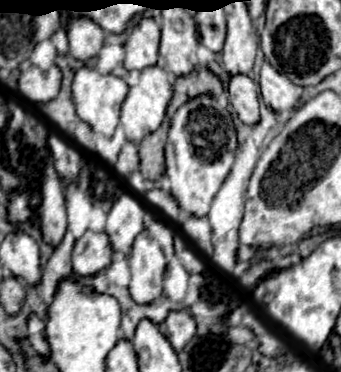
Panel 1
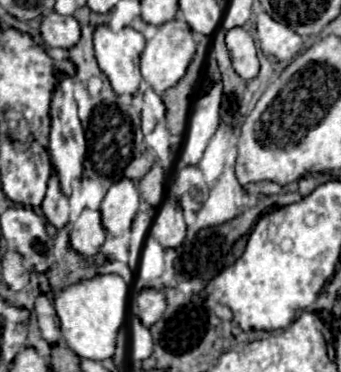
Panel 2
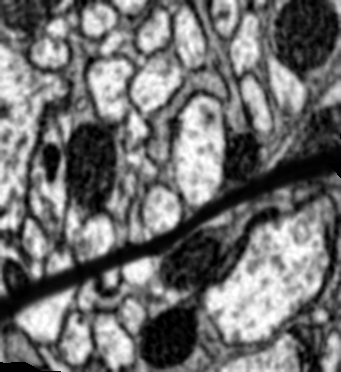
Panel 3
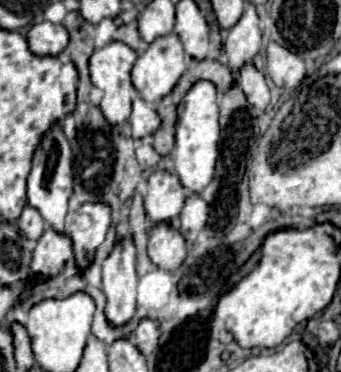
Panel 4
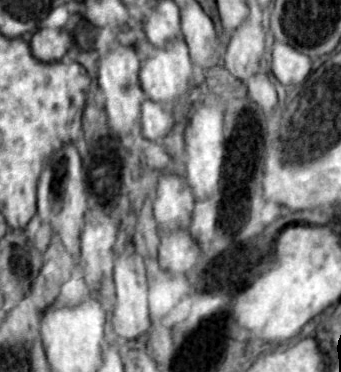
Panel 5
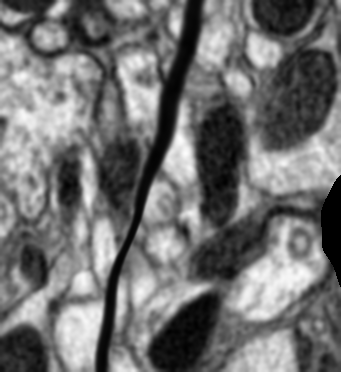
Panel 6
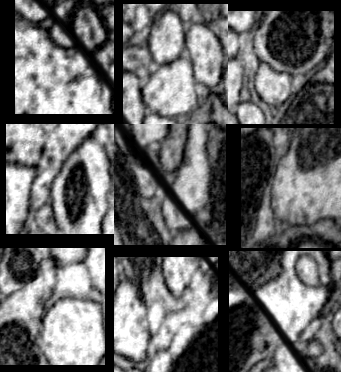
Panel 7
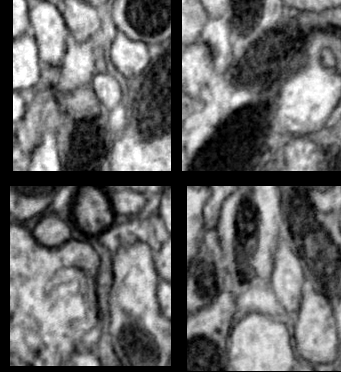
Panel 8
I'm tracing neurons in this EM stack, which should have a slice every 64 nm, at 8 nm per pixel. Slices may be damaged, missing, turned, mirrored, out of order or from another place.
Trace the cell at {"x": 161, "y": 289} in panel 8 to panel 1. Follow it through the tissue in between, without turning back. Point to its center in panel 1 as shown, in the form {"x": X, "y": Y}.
{"x": 127, "y": 163}

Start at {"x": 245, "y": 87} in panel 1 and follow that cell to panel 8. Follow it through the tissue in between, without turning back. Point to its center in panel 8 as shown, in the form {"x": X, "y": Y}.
{"x": 109, "y": 94}

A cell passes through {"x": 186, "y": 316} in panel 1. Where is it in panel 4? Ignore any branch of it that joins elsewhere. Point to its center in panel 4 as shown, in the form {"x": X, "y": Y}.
{"x": 147, "y": 336}

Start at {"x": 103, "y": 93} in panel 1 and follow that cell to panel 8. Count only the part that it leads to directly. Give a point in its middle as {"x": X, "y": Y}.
{"x": 145, "y": 341}

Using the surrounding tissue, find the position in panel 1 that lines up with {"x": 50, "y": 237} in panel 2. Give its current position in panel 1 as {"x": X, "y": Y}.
{"x": 47, "y": 268}

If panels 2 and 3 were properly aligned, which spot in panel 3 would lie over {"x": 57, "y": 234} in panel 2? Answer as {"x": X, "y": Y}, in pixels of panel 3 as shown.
{"x": 34, "y": 263}

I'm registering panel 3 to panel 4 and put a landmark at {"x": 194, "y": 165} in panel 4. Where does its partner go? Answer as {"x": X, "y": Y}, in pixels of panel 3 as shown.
{"x": 195, "y": 186}

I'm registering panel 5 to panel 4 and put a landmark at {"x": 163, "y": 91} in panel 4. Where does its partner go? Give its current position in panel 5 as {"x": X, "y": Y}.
{"x": 169, "y": 91}

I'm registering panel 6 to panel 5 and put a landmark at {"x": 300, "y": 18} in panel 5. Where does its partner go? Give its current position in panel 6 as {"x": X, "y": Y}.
{"x": 274, "y": 3}

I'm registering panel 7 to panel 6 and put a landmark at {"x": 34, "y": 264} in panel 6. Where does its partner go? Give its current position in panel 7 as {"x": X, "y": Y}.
{"x": 21, "y": 258}

